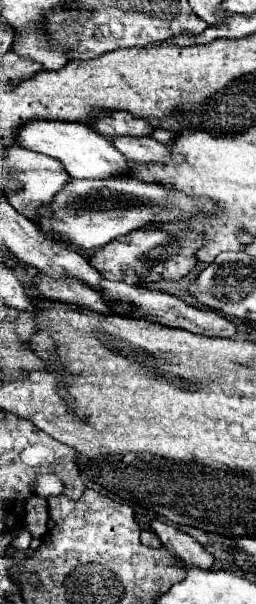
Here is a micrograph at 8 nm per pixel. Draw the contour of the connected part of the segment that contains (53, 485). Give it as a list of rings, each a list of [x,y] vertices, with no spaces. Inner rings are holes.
[[[53,472],[37,474],[37,478],[35,478],[35,494],[43,496],[43,498],[63,494],[63,480]]]

